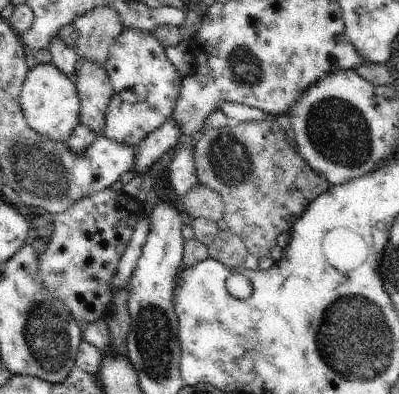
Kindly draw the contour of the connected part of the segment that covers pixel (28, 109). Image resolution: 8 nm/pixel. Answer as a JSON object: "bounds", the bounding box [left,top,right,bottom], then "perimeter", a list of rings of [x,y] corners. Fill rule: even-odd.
{"bounds":[20,61,80,141],"perimeter":[[[52,61],[37,64],[29,69],[24,84],[20,90],[20,105],[24,111],[24,118],[40,136],[47,136],[53,141],[67,140],[71,132],[80,122],[80,99],[75,82],[65,75]]]}

